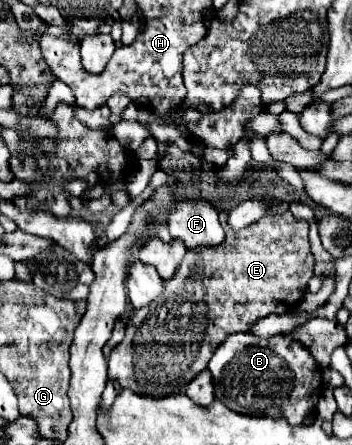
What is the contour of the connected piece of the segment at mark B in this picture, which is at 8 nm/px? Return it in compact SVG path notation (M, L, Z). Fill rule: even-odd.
M253 332L231 334L219 348L215 348L209 360L209 372L213 376L215 398L223 400L227 408L247 416L271 416L287 418L293 426L303 424L305 416L315 412L317 400L323 390L321 368L311 352L291 336L279 336L261 340Z

